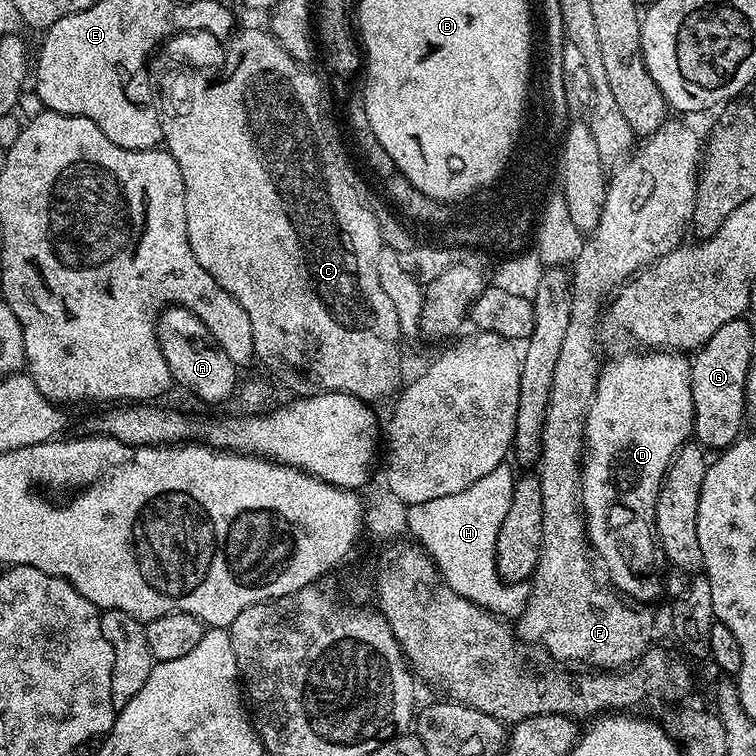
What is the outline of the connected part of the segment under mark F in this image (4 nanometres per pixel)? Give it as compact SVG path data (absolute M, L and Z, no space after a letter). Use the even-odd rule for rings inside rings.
M666 122L641 144L644 145L640 149L637 147L619 165L621 168L613 176L611 173L602 206L602 218L598 218L598 226L585 239L575 264L570 268L572 277L570 326L566 330L566 339L562 342L558 362L554 366L554 382L550 386L550 402L546 408L546 422L542 428L542 446L538 461L538 475L542 490L542 550L536 573L530 581L528 605L514 624L514 631L521 641L541 640L554 659L581 660L584 666L591 666L596 670L627 668L629 664L635 664L637 660L642 659L653 647L652 620L640 609L643 607L629 602L607 583L600 584L595 570L592 569L594 560L590 555L588 534L584 531L584 514L580 502L584 420L592 405L596 393L596 380L600 377L602 367L602 360L596 357L596 332L598 336L602 309L609 297L627 284L637 272L681 247L683 240L680 239L683 238L684 231L686 233L689 231L692 223L698 165L702 160L701 137L699 140L695 130L687 128L684 124Z

